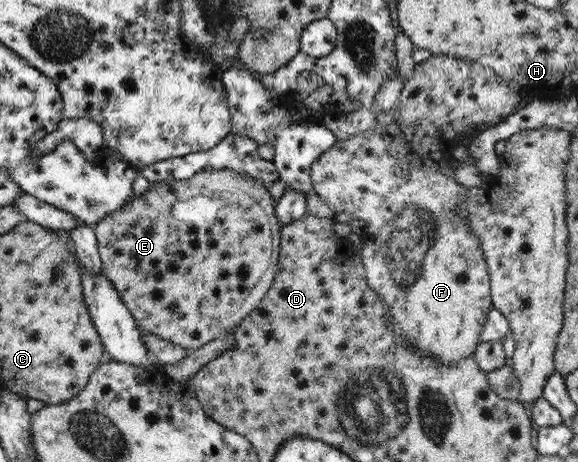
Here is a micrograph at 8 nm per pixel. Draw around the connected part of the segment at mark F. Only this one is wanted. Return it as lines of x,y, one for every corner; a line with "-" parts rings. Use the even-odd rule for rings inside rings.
436,55
429,56
425,61
415,64
412,75
408,77
402,84
402,90
398,94
398,99
395,103
396,112
394,112
394,120
388,125
381,126
380,129
370,128
364,130
360,134
350,136
350,138
337,139
334,145
328,150
321,153
309,167
309,178
312,189
316,191
316,195
334,211
335,218
342,214
350,215
353,218
353,223
360,235
363,245
361,246
360,263
365,272
365,279
370,290
374,291
380,302
389,310
389,319
393,321
395,330
400,330
404,342
410,342
410,348
436,358
440,364
456,364
460,362
460,358
474,353
476,346
480,341
480,332
484,326
486,315
491,307
491,299
489,295
489,275
487,266
485,265
481,249
480,238
476,234
472,234
472,230
466,224
466,218
456,214
456,205
464,203
464,186
456,182
454,178
454,167
456,162
451,154
451,149
458,146
456,137
460,133
466,133
468,126
486,125
488,128
496,124
498,121
505,119
510,114
513,114
514,109
518,109
519,95
509,88
507,84
500,81
499,76
492,72
492,69
484,67
481,63
464,62
453,56

